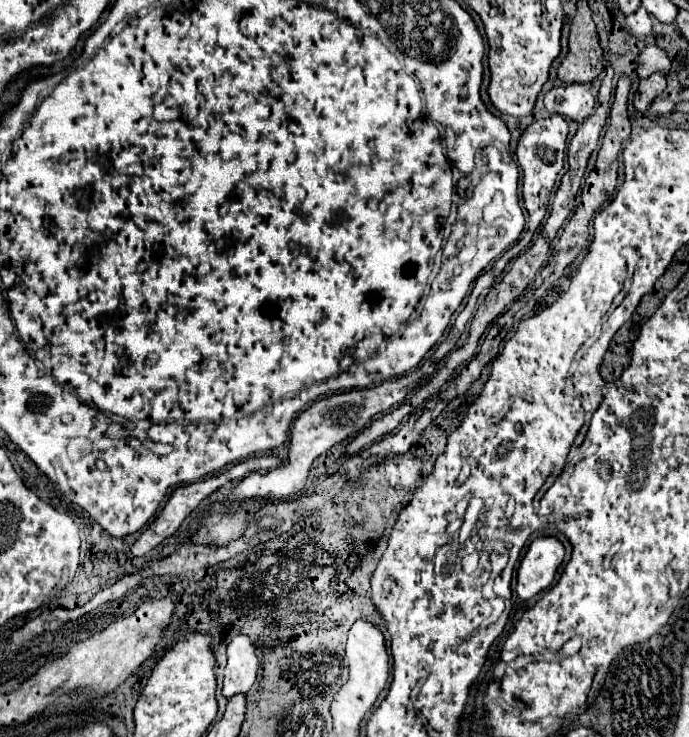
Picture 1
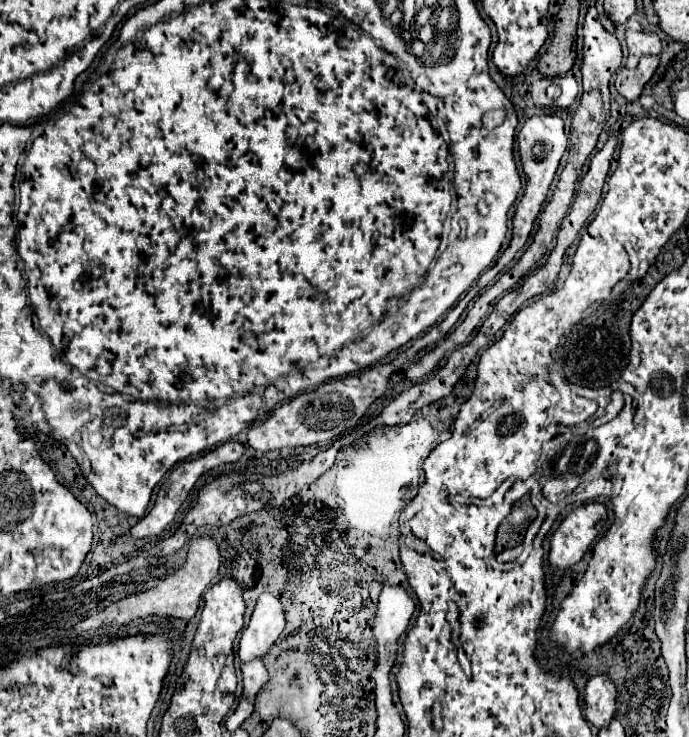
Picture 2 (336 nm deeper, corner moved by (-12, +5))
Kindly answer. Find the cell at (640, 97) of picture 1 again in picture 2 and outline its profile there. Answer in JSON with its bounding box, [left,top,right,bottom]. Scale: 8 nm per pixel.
[614,55,658,101]

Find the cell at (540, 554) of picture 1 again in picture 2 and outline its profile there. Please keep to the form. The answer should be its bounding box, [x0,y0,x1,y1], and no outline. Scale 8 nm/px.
[550,503,608,569]

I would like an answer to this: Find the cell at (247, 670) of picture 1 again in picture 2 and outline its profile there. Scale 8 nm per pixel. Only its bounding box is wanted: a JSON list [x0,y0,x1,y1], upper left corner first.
[238,591,286,663]

